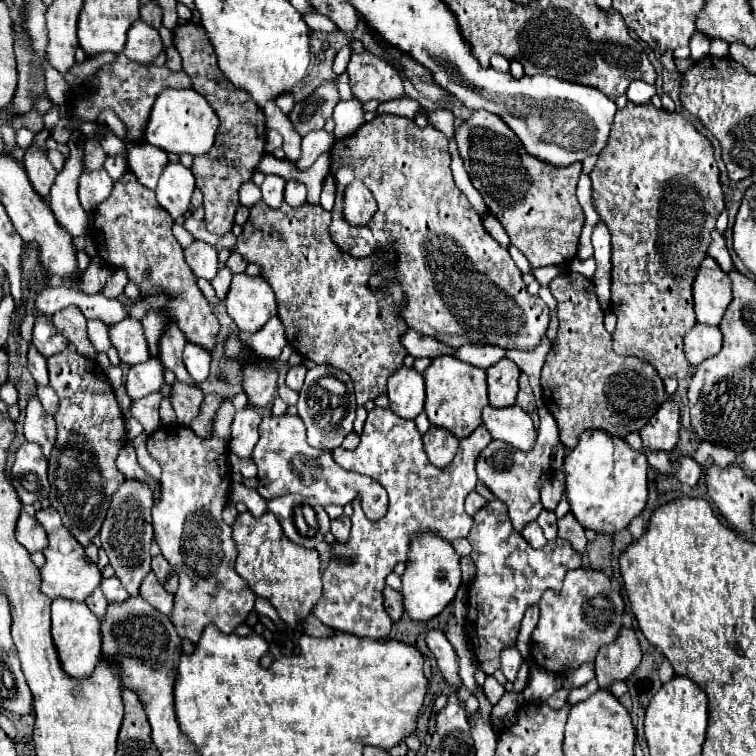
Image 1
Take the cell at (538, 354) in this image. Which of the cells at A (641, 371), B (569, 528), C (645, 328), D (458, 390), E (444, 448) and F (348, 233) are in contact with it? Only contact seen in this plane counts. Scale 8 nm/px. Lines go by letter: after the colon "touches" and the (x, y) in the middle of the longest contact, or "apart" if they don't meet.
A: touches (541, 376)
B: apart
C: apart
D: apart
E: apart
F: touches (526, 350)

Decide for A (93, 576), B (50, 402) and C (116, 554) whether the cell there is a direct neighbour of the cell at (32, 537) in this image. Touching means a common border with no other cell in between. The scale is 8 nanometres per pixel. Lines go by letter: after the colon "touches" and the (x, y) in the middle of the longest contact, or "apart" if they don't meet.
A: touches (47, 542)
B: apart
C: apart

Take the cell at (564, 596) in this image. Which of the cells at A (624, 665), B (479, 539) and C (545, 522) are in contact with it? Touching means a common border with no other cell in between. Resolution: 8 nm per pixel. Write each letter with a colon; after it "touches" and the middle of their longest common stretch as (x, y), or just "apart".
A: touches (607, 644)
B: touches (562, 584)
C: apart

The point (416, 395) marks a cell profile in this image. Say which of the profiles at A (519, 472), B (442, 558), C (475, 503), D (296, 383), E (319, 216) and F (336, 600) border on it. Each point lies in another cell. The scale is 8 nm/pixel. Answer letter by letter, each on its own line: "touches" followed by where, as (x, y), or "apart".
A: apart
B: apart
C: apart
D: apart
E: touches (389, 377)
F: touches (399, 415)

